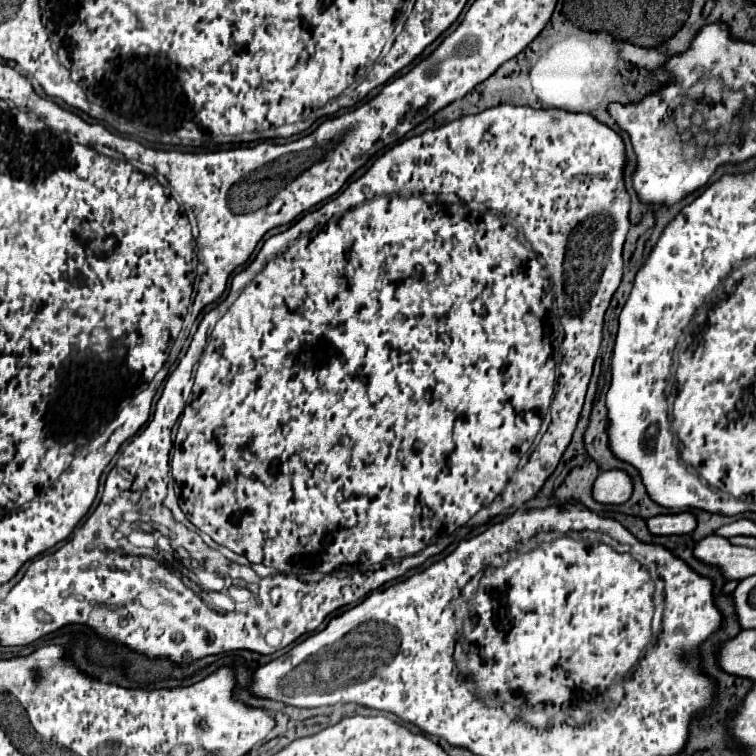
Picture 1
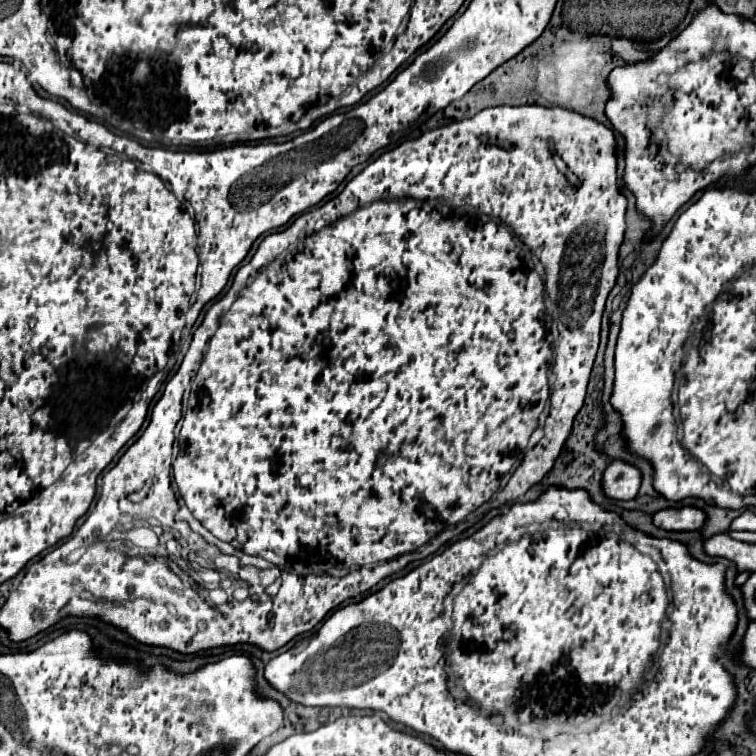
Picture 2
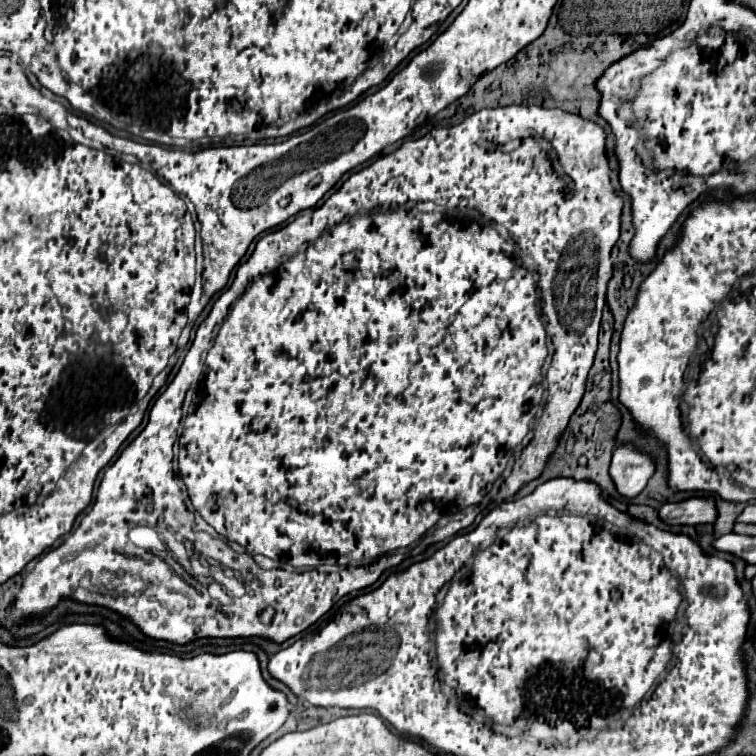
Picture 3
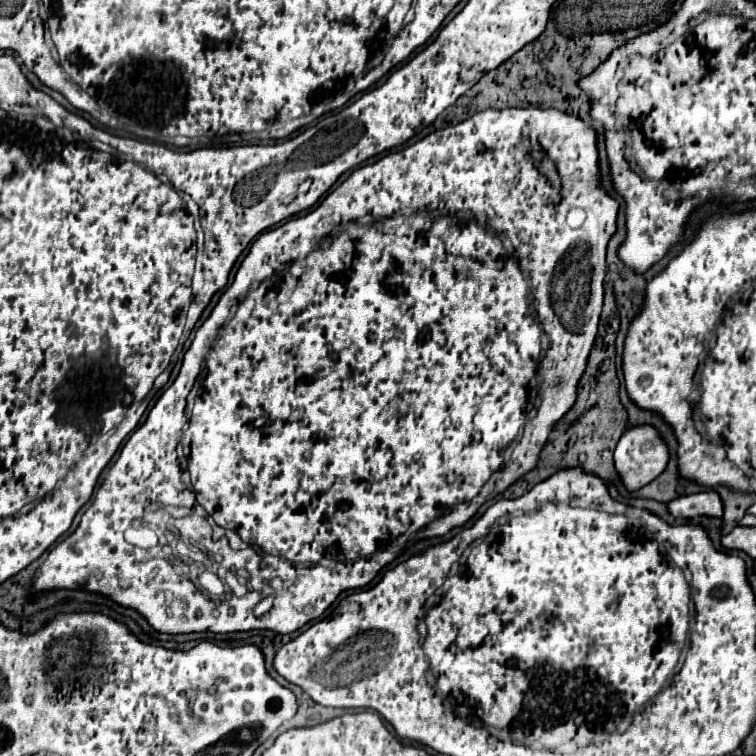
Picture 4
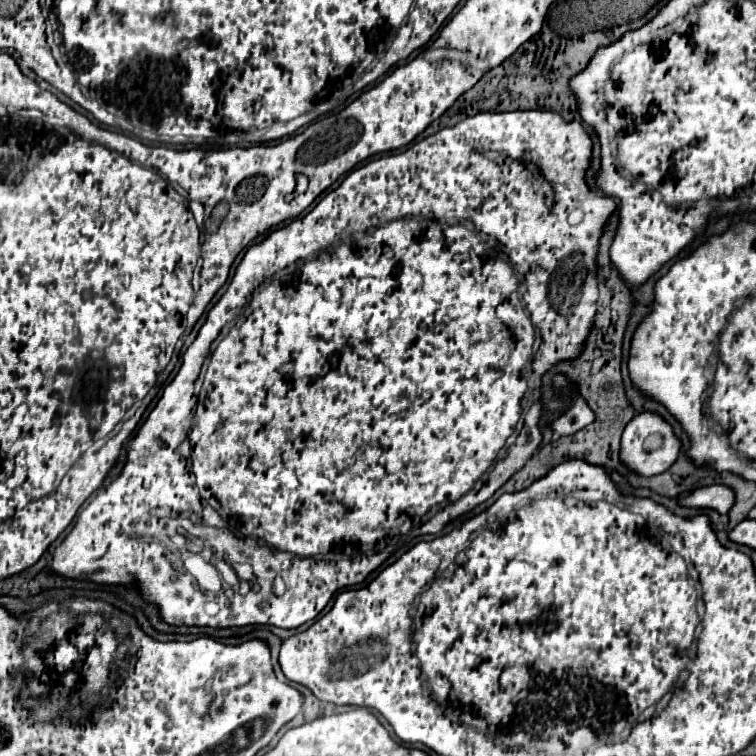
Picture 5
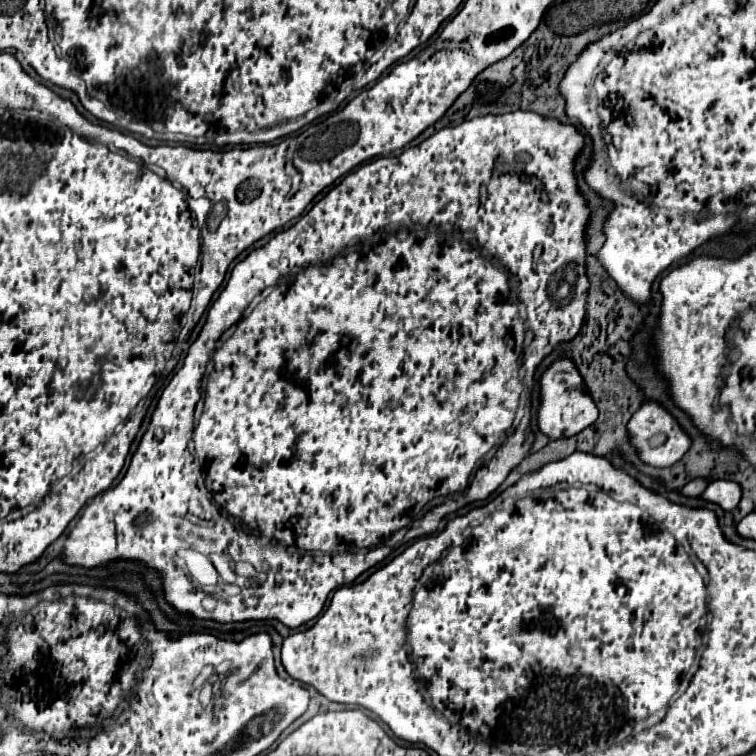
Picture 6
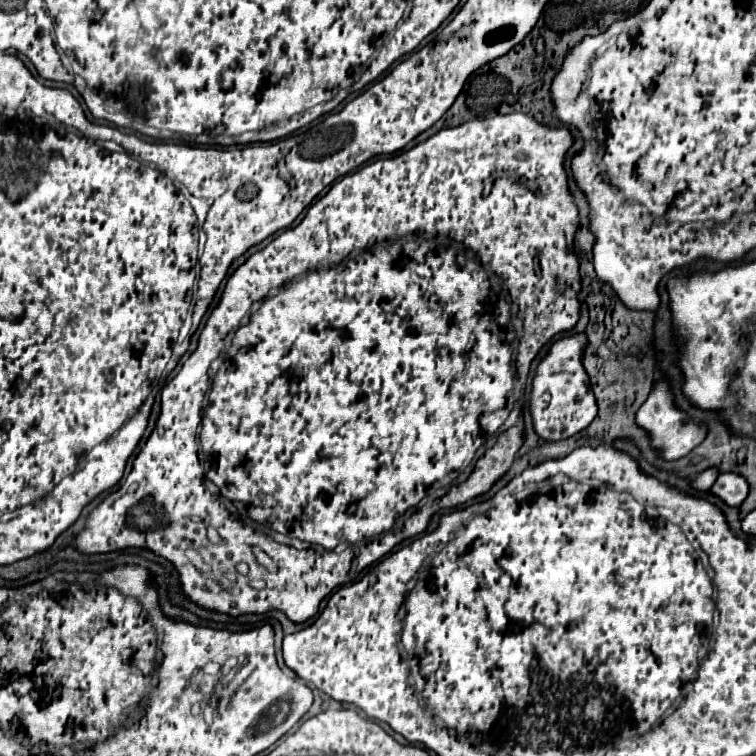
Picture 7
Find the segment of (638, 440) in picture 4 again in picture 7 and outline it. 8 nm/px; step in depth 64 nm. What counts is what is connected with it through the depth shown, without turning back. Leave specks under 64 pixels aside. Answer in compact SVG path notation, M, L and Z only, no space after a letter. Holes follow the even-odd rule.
M658 380L656 388L650 392L648 400L640 406L640 410L636 412L636 424L648 432L650 436L650 446L658 452L658 456L662 460L678 460L682 456L686 456L696 444L700 444L706 436L706 428L696 426L694 422L688 420L686 412L680 412L674 402L672 402L672 394L670 388L664 380Z

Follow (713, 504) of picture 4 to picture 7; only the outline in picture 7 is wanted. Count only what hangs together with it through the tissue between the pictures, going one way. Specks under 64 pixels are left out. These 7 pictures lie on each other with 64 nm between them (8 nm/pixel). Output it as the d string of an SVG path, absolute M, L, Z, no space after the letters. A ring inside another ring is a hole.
M720 474L710 492L728 506L740 506L748 496L748 482L738 474Z

